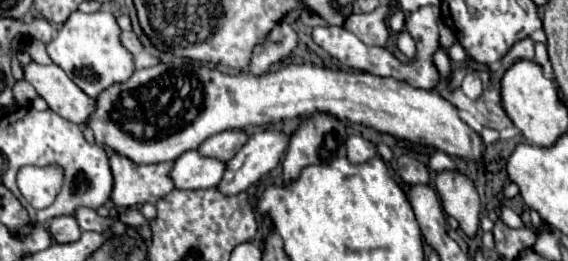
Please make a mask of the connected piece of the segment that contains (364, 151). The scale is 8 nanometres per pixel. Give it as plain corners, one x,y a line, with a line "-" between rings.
350,136
348,142
346,142
346,150
348,150
348,160
352,164
364,164
370,158
378,156
376,144
366,140
366,138
362,138
362,136

